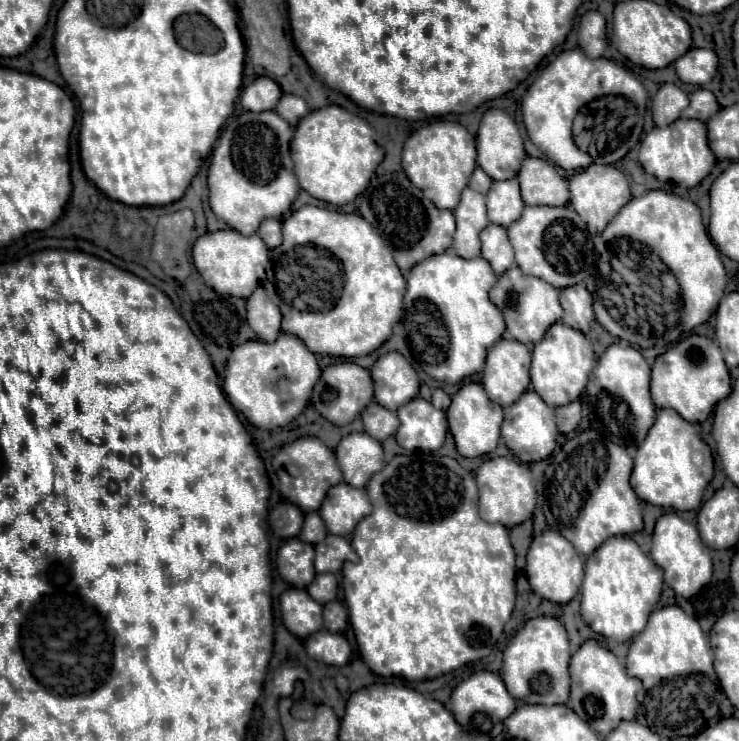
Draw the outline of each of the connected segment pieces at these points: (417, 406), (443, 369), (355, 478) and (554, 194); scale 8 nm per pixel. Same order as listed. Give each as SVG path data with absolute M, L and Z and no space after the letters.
M414 398L412 402L404 404L398 410L398 420L400 420L400 428L396 432L396 440L402 448L406 448L406 450L424 450L424 452L434 452L434 450L442 448L442 444L446 440L446 432L448 432L446 414L442 410L434 408L428 400Z
M454 252L430 256L412 268L404 294L404 326L412 342L412 356L430 378L446 384L458 384L466 376L484 370L484 358L488 348L494 346L506 330L504 316L490 300L490 290L494 284L496 274L488 266L488 262L484 262L484 258L466 260Z
M354 432L340 440L336 460L344 474L344 482L364 488L368 478L382 470L384 452L380 442L376 442L372 436L366 432Z
M526 158L518 174L522 198L528 206L566 206L568 182L542 158Z

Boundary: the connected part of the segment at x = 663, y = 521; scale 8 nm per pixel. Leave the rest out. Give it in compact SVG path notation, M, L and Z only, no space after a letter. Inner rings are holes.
M668 512L668 514L658 518L658 522L656 522L656 538L652 534L650 556L664 570L664 582L676 594L680 594L684 598L692 598L694 594L698 594L712 578L710 550L700 540L696 526L686 522L686 520L682 520L674 512Z

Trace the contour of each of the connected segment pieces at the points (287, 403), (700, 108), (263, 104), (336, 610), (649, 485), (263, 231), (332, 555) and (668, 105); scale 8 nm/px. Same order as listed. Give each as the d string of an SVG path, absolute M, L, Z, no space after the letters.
M280 334L274 342L250 340L232 350L226 376L224 392L230 404L240 410L254 426L262 430L274 430L290 424L306 408L314 384L320 380L320 368L316 356L292 334Z
M700 88L690 94L690 106L684 110L682 118L696 118L706 122L718 110L720 110L720 104L716 102L716 96L710 90Z
M260 76L242 90L240 104L244 106L244 110L256 110L256 112L274 110L280 96L282 96L280 86L272 78Z
M340 602L324 604L324 626L330 632L342 632L348 624L348 610Z
M658 410L652 430L638 446L630 484L644 502L674 510L694 510L700 506L704 488L714 476L714 460L710 446L698 436L694 424L686 422L674 410Z
M268 218L268 220L264 220L262 224L260 224L260 228L258 228L258 234L260 234L260 238L266 242L266 246L268 248L276 248L276 246L280 246L280 242L282 242L282 222L280 220L276 220L276 218Z
M328 534L324 542L316 544L316 572L338 572L344 562L358 562L358 554L350 548L350 542L342 536Z
M662 84L652 98L652 118L656 126L668 126L680 118L680 112L688 106L688 94L674 84Z

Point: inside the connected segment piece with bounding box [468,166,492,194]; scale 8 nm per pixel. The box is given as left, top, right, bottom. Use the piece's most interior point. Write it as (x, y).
(480, 182)

